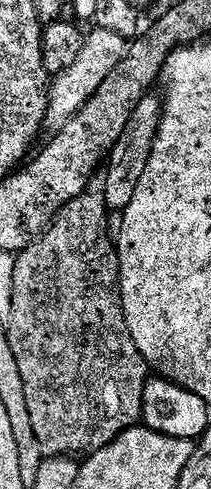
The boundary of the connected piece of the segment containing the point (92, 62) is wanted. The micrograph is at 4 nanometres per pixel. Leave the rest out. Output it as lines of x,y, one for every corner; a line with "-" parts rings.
94,28
84,39
81,47
76,48
71,63
64,74
58,74
47,91
48,105
45,108
44,128
51,133
61,131
63,125
78,112
94,95
96,89
107,79
107,76
124,55
125,43
115,33

